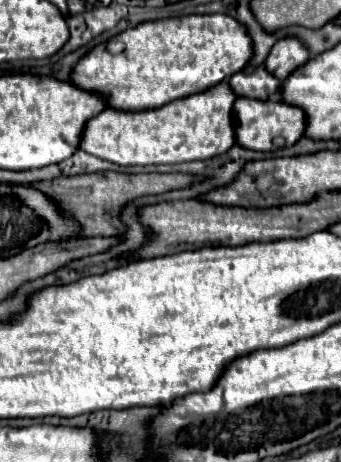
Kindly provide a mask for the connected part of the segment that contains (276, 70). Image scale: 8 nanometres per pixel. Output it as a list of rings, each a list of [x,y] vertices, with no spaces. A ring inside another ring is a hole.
[[[295,36],[291,38],[281,38],[275,42],[273,50],[267,56],[265,68],[275,74],[279,80],[287,80],[291,72],[295,72],[295,68],[303,66],[307,60],[311,58],[309,48]]]

